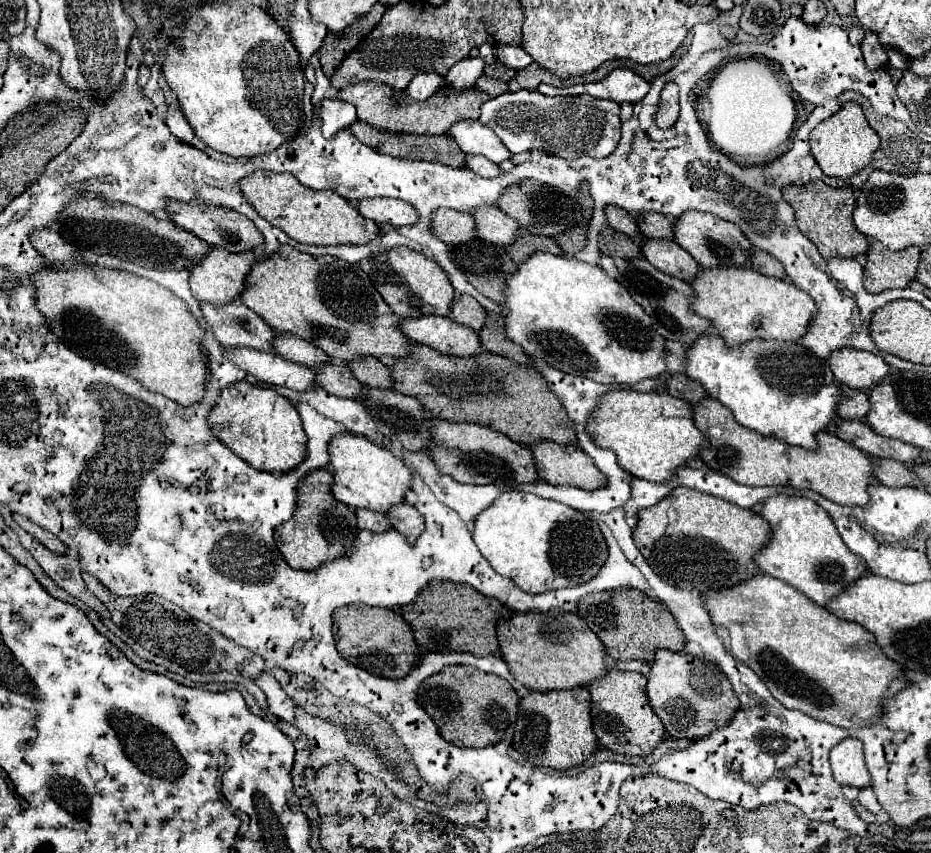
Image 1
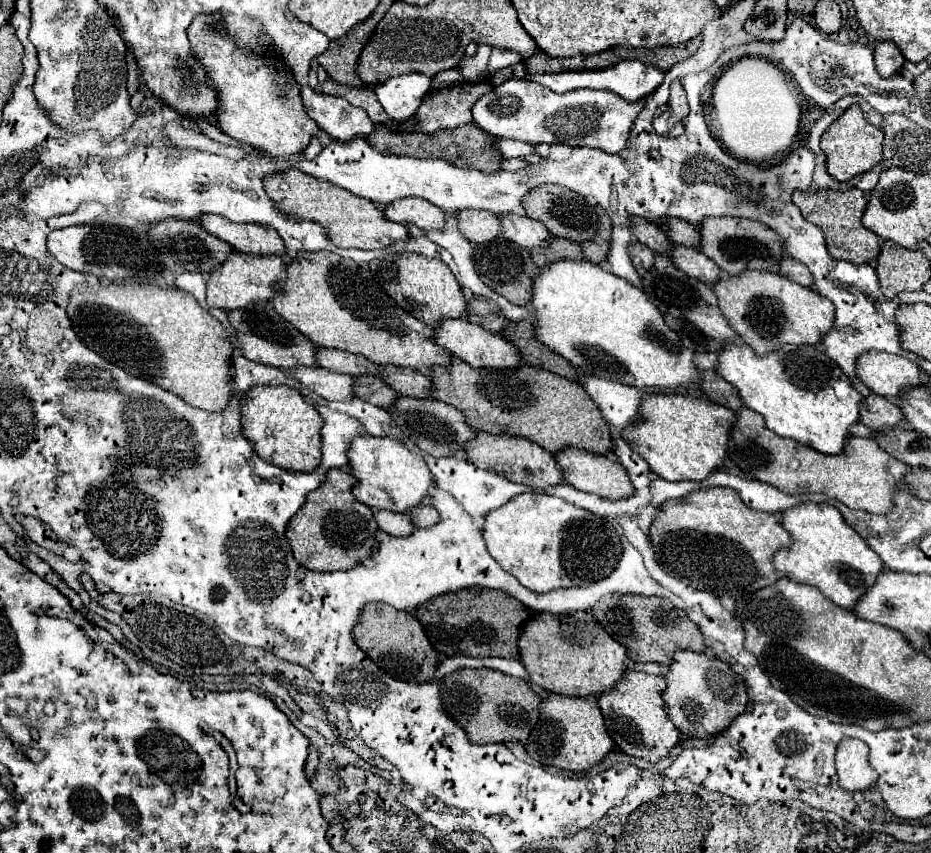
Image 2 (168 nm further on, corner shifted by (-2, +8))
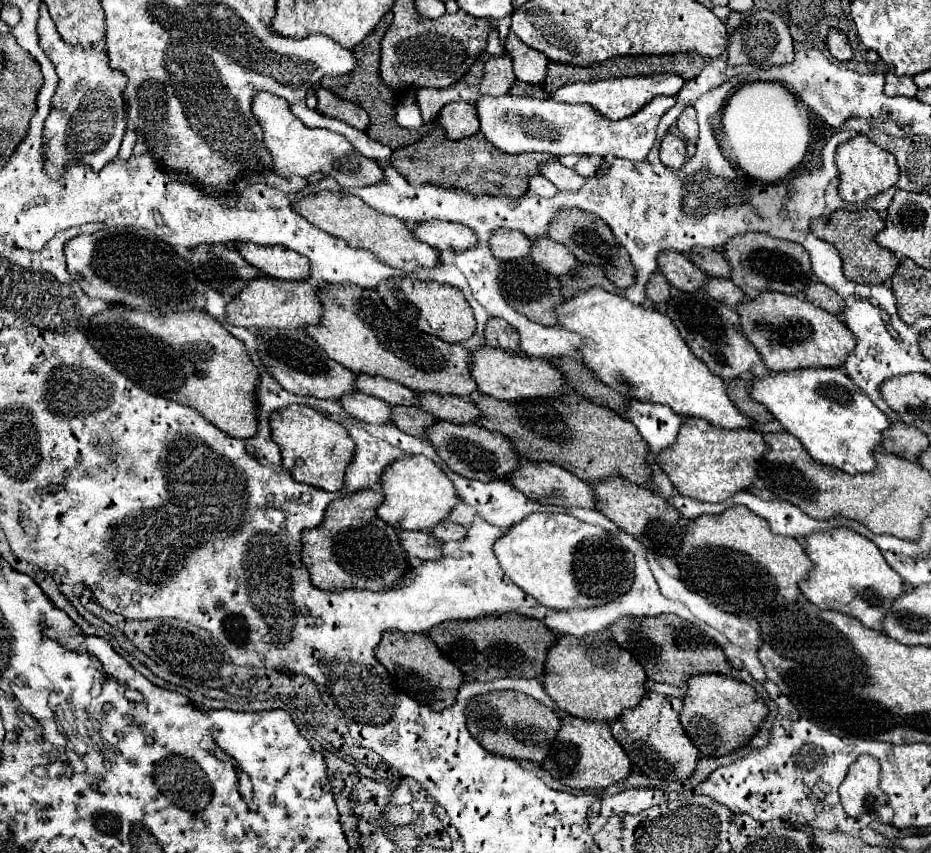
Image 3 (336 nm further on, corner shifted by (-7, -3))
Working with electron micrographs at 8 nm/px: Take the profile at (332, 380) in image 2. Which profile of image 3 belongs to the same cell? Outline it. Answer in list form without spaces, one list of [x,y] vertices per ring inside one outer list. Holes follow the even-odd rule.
[[[352,393],[352,395],[346,395],[340,399],[342,407],[354,415],[356,419],[364,421],[364,423],[390,423],[392,419],[392,405],[382,401],[382,399],[376,399],[376,397],[370,397],[366,393]]]

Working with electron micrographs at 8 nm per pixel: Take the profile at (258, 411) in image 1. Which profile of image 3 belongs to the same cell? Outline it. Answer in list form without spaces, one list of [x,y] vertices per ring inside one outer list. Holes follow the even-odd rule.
[[[290,405],[276,413],[270,419],[272,437],[282,449],[284,469],[294,471],[298,465],[298,479],[300,483],[324,489],[324,491],[340,491],[344,489],[344,473],[354,455],[354,443],[348,431],[322,415],[320,411],[306,407],[306,405]]]

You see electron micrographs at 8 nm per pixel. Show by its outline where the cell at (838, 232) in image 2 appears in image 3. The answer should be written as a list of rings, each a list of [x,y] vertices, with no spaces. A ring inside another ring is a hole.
[[[864,209],[860,213],[846,213],[836,211],[832,217],[820,217],[810,223],[810,229],[816,237],[832,243],[842,261],[844,261],[844,275],[848,281],[854,283],[884,283],[888,281],[894,271],[898,269],[900,261],[894,257],[892,251],[876,245],[876,235],[884,229],[884,219],[874,209]]]

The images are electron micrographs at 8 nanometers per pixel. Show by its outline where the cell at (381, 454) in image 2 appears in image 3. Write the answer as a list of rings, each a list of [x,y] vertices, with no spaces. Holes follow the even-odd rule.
[[[408,455],[392,463],[382,475],[384,503],[378,507],[378,517],[392,527],[402,527],[408,531],[430,531],[440,521],[444,521],[454,505],[460,501],[454,483],[446,473],[428,457]]]

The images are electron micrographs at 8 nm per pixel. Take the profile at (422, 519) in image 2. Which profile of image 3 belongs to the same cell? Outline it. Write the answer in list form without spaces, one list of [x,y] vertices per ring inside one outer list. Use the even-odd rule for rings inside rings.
[[[442,521],[440,525],[436,525],[432,529],[432,535],[436,535],[438,541],[446,543],[446,541],[460,541],[466,535],[466,527],[464,525],[456,525],[452,521]]]

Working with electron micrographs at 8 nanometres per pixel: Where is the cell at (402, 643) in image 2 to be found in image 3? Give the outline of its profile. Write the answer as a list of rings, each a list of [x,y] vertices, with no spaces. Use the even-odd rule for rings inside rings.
[[[386,631],[380,645],[376,647],[376,659],[388,669],[402,693],[434,711],[444,711],[446,707],[454,705],[458,687],[464,681],[464,673],[440,653],[440,649],[430,637],[420,633]]]

